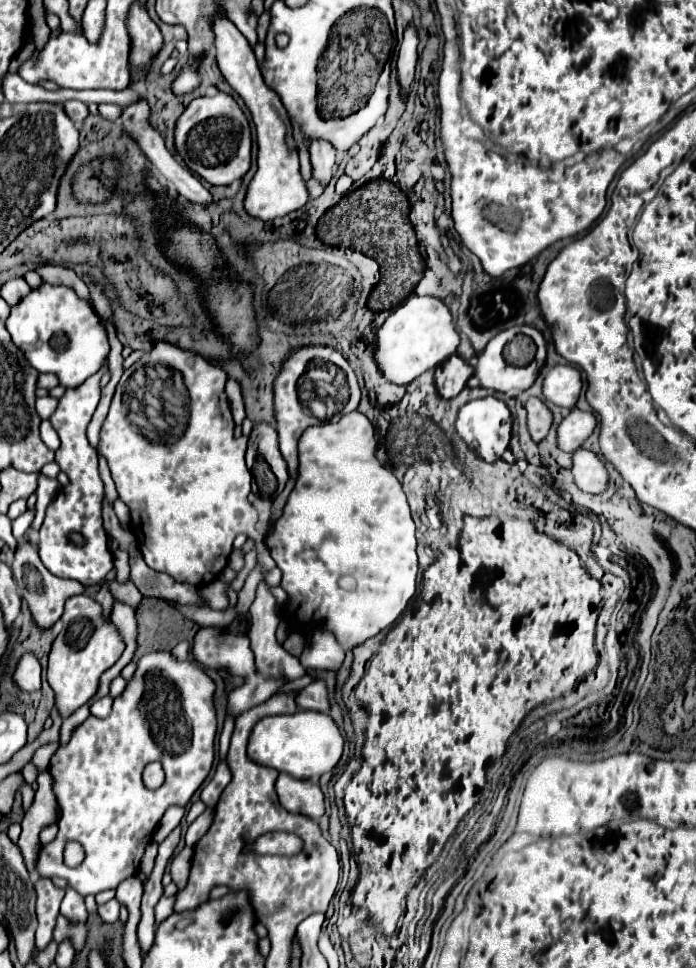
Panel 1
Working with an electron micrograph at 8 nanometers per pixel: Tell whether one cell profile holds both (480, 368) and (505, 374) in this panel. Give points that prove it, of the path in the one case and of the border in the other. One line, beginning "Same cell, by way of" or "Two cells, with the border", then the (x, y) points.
Same cell, by way of (492, 374)

